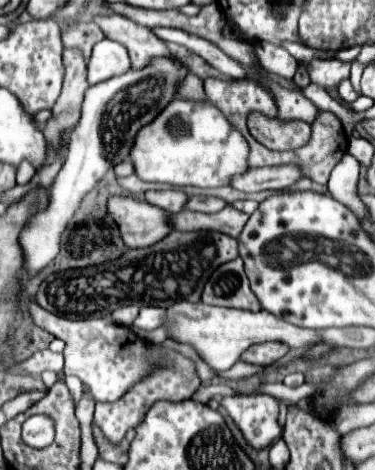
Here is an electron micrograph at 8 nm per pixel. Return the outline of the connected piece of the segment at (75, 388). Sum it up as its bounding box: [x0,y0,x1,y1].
[65,376,82,406]

